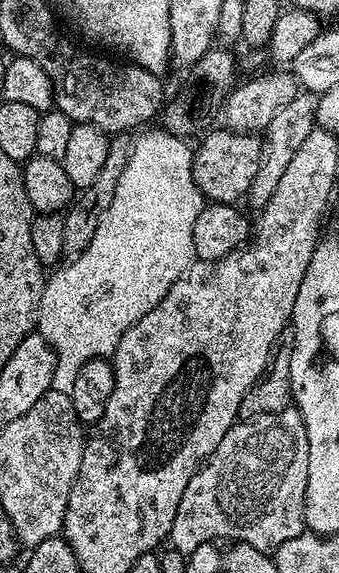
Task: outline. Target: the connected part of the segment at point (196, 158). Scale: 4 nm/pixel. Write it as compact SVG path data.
M210 130L200 140L202 143L196 144L193 152L193 180L209 203L236 204L240 195L241 198L248 196L251 181L255 181L255 173L261 164L263 143L257 135L239 135L236 131L220 130Z

